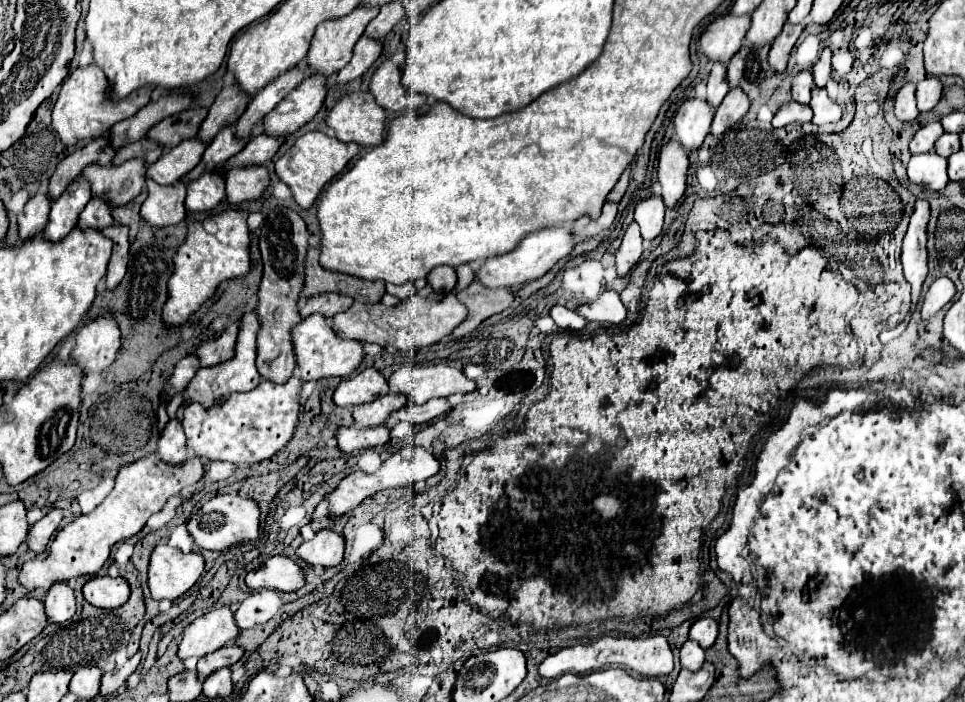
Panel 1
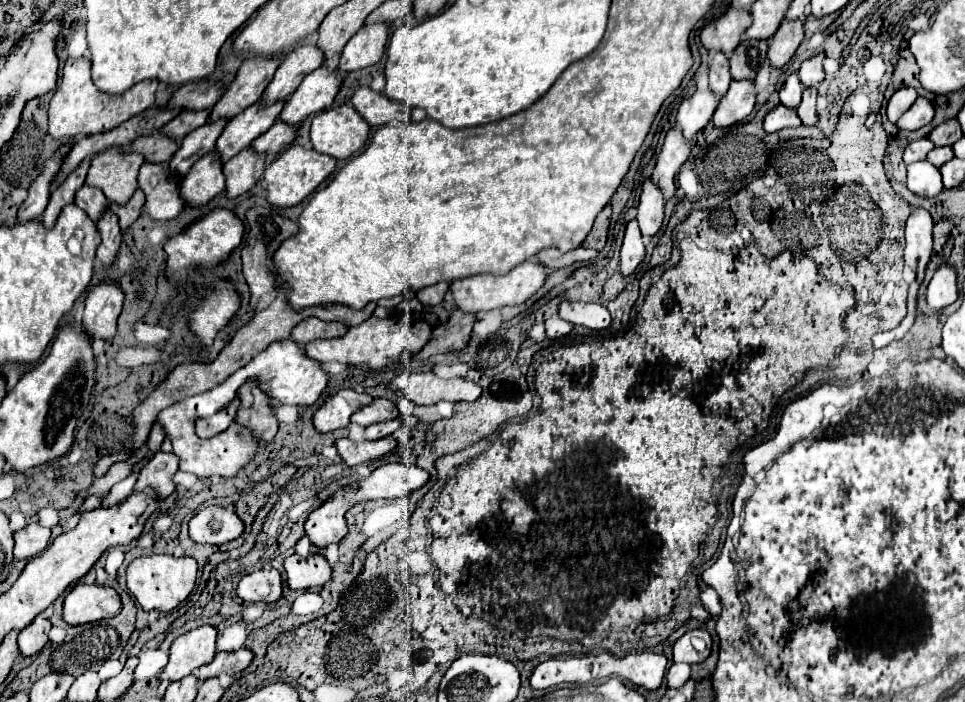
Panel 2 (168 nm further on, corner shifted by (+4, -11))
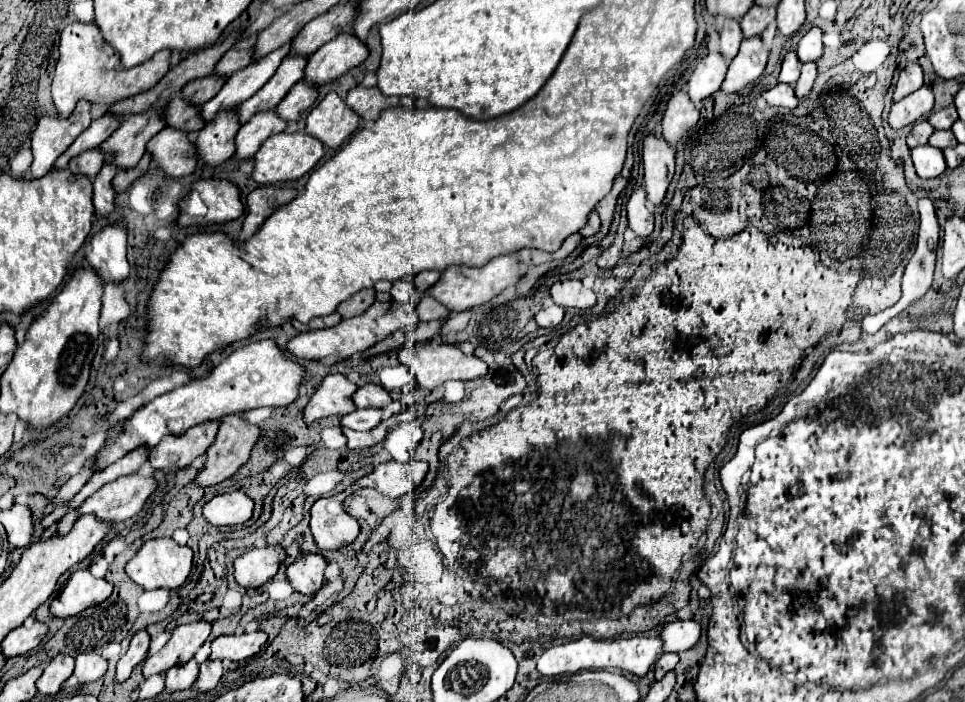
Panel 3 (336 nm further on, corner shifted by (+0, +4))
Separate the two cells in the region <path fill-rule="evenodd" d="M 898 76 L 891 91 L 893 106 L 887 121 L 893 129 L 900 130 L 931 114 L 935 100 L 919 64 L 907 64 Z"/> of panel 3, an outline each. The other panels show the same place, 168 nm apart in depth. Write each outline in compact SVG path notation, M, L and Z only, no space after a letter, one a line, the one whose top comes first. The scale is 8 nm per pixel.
M915 62L907 64L898 76L891 91L893 102L901 101L901 99L921 89L926 84L922 67Z
M927 84L921 89L915 91L901 99L901 101L893 102L888 116L888 125L893 129L900 130L911 124L915 124L917 120L927 117L934 111L934 93Z

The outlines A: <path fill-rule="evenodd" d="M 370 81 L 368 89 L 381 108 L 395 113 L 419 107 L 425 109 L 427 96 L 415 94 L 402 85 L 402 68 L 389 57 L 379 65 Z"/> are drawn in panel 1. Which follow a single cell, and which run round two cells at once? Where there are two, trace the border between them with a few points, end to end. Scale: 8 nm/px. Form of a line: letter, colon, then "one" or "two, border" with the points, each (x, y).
A: one

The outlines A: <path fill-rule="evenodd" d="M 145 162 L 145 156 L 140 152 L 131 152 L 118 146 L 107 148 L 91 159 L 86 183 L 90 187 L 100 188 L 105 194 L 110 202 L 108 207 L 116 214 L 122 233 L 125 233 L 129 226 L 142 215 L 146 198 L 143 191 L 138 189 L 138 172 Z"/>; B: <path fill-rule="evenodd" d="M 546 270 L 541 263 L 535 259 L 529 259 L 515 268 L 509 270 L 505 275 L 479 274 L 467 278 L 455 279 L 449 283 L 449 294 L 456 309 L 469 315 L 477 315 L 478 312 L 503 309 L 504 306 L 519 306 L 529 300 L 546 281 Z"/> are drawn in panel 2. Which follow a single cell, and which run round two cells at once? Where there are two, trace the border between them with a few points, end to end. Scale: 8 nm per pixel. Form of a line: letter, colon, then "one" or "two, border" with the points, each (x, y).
A: two, border (137, 188), (123, 203), (113, 201), (110, 203)
B: one

